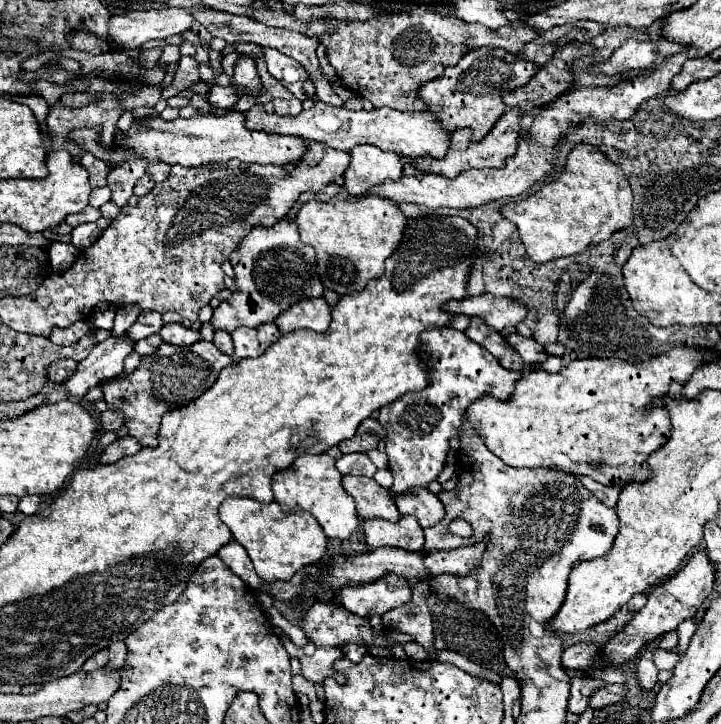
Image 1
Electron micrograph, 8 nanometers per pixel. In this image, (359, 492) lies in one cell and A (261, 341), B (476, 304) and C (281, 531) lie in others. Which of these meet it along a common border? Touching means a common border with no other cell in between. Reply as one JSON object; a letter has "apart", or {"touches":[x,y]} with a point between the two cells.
{"A":"apart","B":"apart","C":"apart"}

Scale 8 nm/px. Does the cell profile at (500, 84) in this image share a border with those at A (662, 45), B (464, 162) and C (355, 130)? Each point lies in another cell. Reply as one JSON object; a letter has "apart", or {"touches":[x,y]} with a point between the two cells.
{"A":"apart","B":{"touches":[472,132]},"C":{"touches":[439,121]}}

